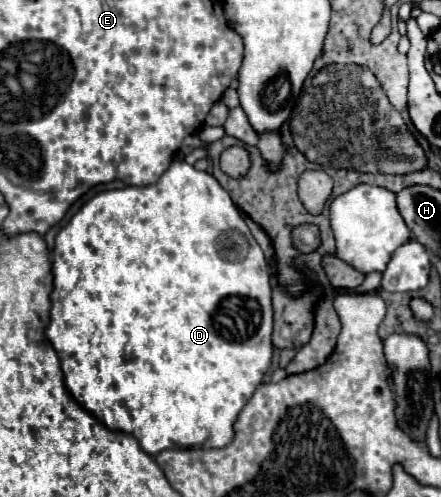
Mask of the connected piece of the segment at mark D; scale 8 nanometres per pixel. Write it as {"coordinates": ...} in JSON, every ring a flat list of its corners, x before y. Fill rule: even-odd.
{"coordinates":[[174,160,170,168,162,174,156,184,150,186,126,186,120,190,106,190,96,194,88,200,74,218,58,232,56,246,54,246,54,260,52,260,52,294,50,294,50,322,46,326,46,338,58,352,64,382,68,392,74,396,78,404,82,404,88,412,92,412,106,428,120,430,134,434,138,444,144,452,154,456,166,448,224,448,232,442,232,424,238,412,254,394,256,386,262,382,264,374,268,372,270,358,272,358,272,300,270,300,270,272,266,260,262,260,262,250,254,242,240,210,234,206,230,194,210,176,208,172,200,172,186,162],[216,238,220,250,226,253,229,249,236,249,229,254,231,258,224,259,216,250]]}

